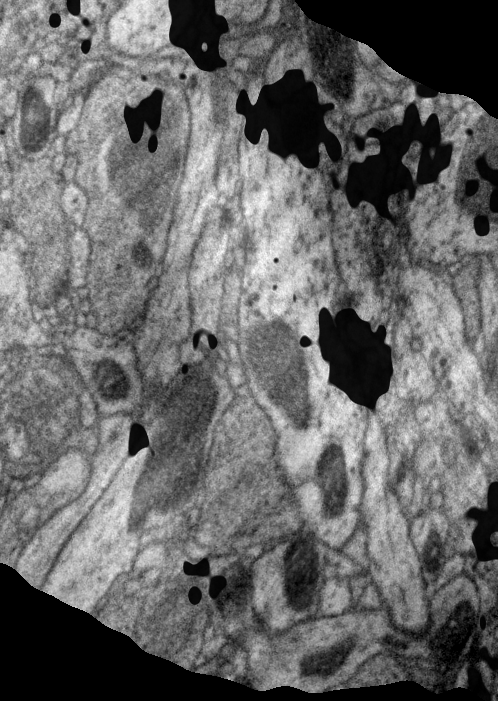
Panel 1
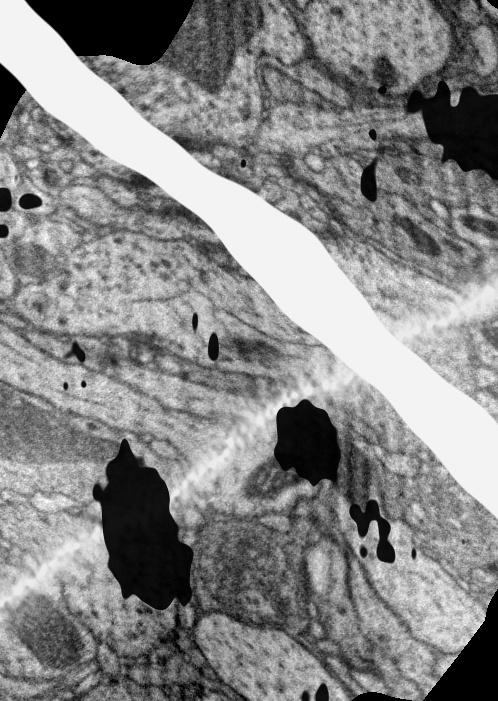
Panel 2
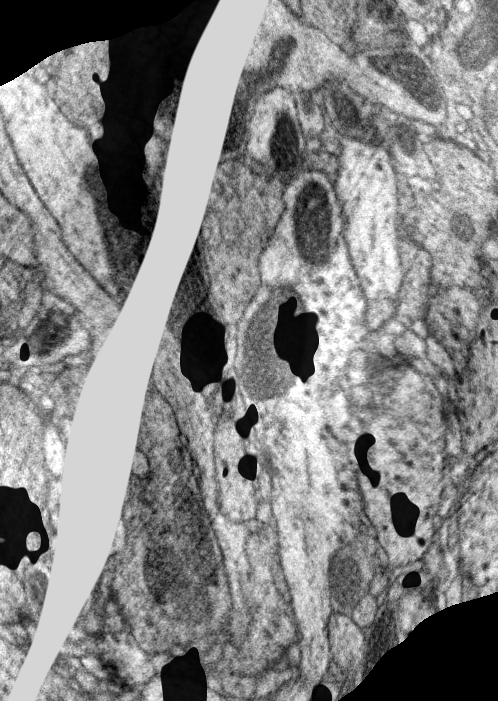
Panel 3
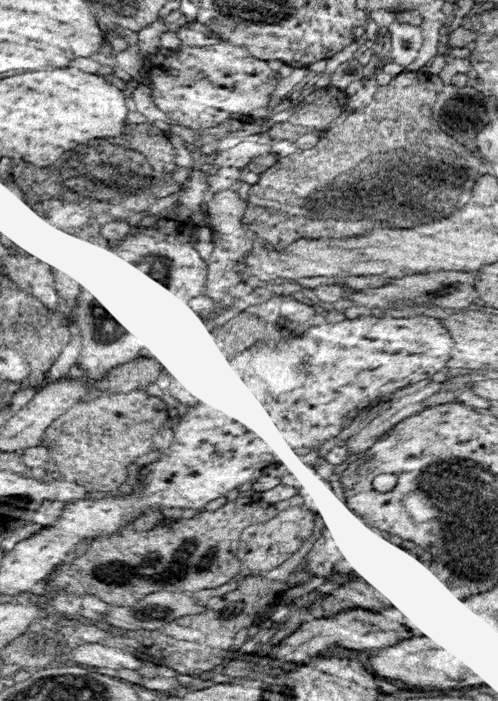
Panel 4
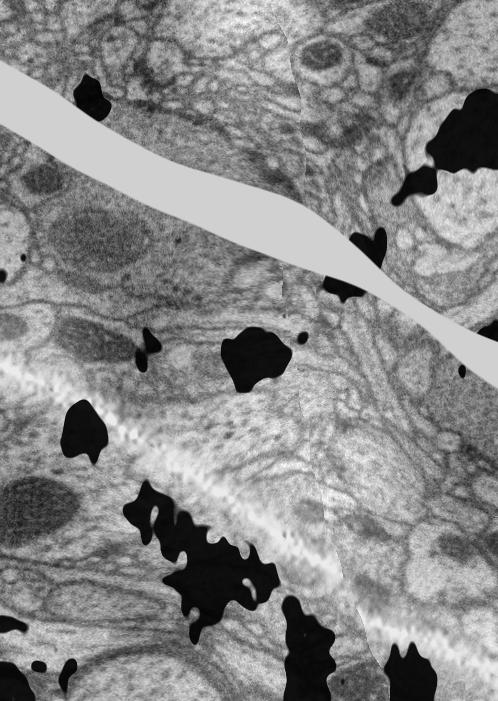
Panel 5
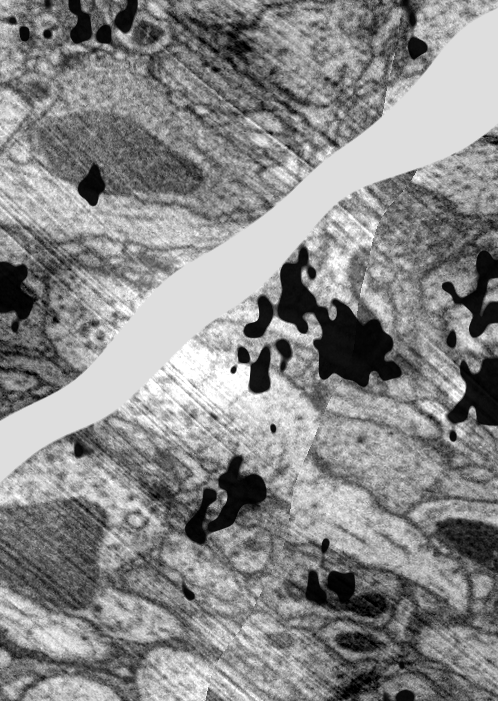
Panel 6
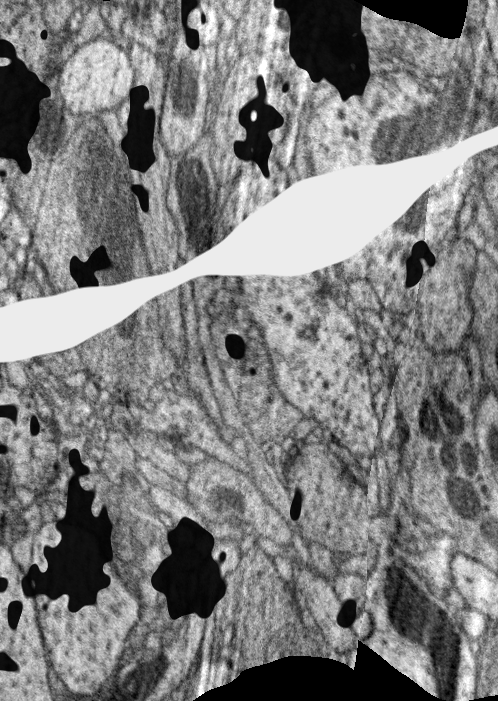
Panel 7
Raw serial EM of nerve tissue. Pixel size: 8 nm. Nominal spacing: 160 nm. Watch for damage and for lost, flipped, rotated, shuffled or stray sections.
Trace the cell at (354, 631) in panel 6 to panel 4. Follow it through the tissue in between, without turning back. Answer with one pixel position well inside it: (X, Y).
(162, 607)

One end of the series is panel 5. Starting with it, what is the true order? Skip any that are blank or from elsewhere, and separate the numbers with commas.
5, 7, 4, 6, 2, 1, 3

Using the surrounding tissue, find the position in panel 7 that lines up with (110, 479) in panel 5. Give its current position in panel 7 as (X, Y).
(386, 274)

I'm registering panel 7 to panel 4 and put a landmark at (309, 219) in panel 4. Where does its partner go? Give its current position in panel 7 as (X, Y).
(135, 337)

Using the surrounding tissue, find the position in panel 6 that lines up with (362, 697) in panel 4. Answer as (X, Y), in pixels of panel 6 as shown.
(153, 698)

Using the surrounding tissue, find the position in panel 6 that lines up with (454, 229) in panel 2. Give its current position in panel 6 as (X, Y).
(343, 618)

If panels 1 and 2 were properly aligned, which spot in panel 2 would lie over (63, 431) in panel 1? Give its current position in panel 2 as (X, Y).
(271, 558)

